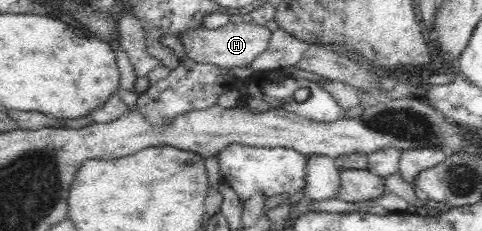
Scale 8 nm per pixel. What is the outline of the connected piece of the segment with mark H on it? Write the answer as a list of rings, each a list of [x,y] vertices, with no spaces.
[[[230,22],[222,28],[204,28],[203,26],[188,28],[180,34],[176,34],[176,39],[182,43],[186,58],[197,63],[210,63],[232,69],[234,66],[249,66],[258,54],[262,54],[266,50],[270,34],[271,32],[266,25]]]

